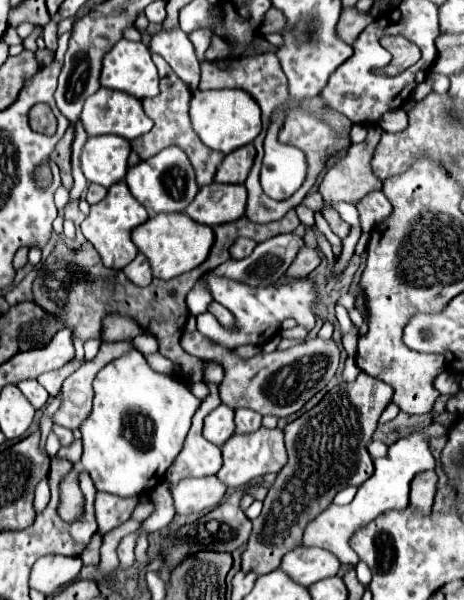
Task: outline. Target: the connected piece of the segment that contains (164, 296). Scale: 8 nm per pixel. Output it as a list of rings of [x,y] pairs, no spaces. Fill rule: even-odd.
[[[289,210],[281,220],[273,222],[273,224],[253,224],[247,218],[239,218],[229,224],[219,224],[213,228],[215,244],[209,252],[209,258],[201,266],[197,266],[195,270],[185,272],[177,278],[171,278],[167,282],[153,278],[153,282],[145,288],[139,288],[131,280],[127,280],[123,270],[105,268],[99,254],[95,252],[95,248],[89,242],[77,252],[71,252],[67,246],[59,244],[53,250],[53,254],[39,266],[37,278],[33,282],[35,302],[47,312],[51,312],[55,316],[63,316],[65,326],[71,328],[73,336],[79,336],[81,340],[101,338],[101,318],[107,316],[109,312],[117,310],[123,316],[131,316],[133,320],[139,322],[141,328],[149,330],[159,340],[159,352],[165,358],[169,358],[171,362],[181,366],[181,370],[185,372],[185,376],[191,382],[199,382],[203,378],[203,362],[199,358],[189,356],[179,344],[187,316],[189,316],[189,310],[185,306],[187,292],[195,286],[195,282],[203,274],[211,272],[213,268],[217,268],[219,264],[229,260],[229,246],[233,244],[233,240],[237,236],[247,236],[257,242],[265,242],[271,236],[277,236],[283,232],[293,232],[297,226],[299,226],[299,218],[297,218],[295,210]],[[181,308],[183,308],[183,314],[181,314]]]

